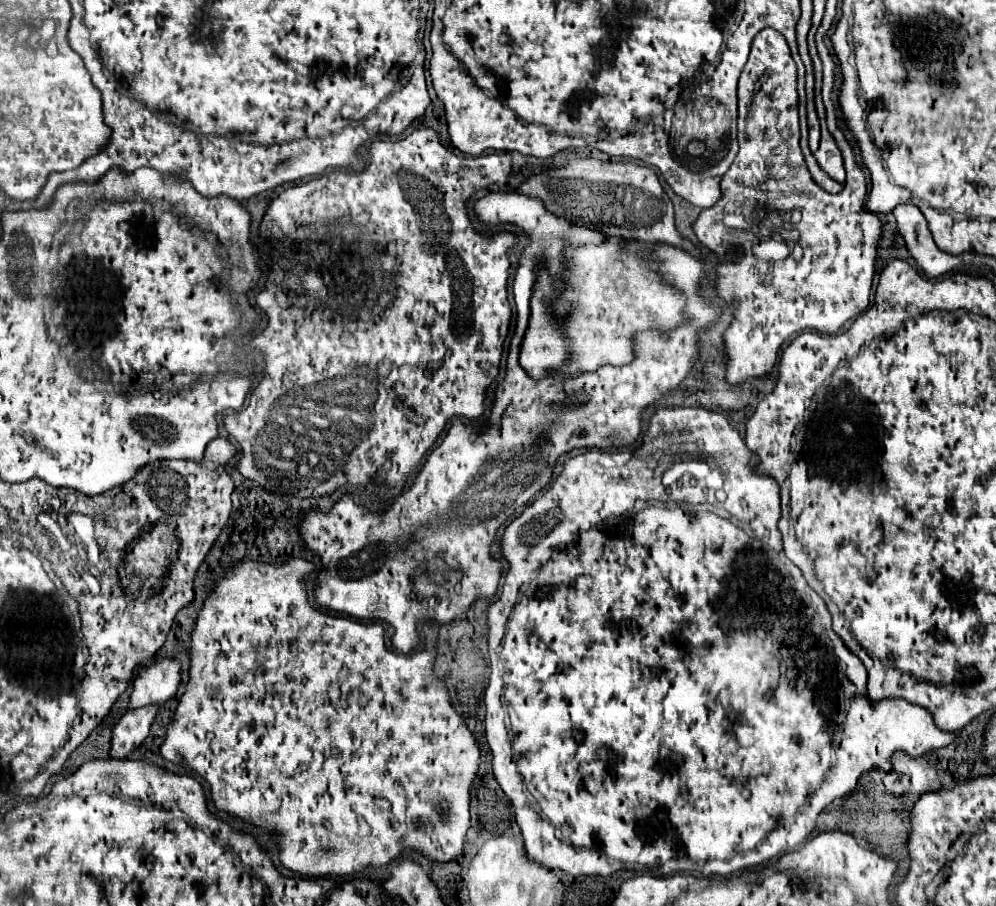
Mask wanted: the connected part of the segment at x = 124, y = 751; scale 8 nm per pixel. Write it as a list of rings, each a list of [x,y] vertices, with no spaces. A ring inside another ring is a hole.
[[[146,705],[140,709],[128,709],[112,731],[110,757],[124,759],[132,749],[140,747],[150,733],[150,727],[160,711],[160,705]]]

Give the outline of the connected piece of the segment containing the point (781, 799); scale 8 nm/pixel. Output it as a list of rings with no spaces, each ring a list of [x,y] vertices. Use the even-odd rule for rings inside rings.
[[[676,407],[676,409],[658,409],[654,413],[654,417],[648,423],[648,431],[642,435],[642,441],[634,451],[590,449],[586,453],[580,453],[568,459],[564,465],[564,471],[560,473],[560,477],[552,481],[550,489],[532,505],[528,505],[522,511],[522,515],[516,517],[506,527],[506,533],[502,537],[502,553],[508,559],[510,569],[506,573],[506,583],[502,587],[502,593],[498,595],[498,601],[494,601],[486,610],[492,670],[486,697],[484,697],[486,739],[492,749],[494,777],[514,805],[516,823],[521,829],[526,857],[530,861],[536,863],[540,861],[538,865],[560,869],[574,877],[578,875],[610,877],[616,871],[624,871],[624,869],[626,871],[642,871],[652,867],[660,869],[664,863],[672,859],[676,859],[684,871],[692,869],[702,875],[732,873],[738,869],[764,865],[770,859],[778,859],[784,853],[790,853],[798,845],[802,845],[806,837],[812,833],[818,813],[834,799],[852,791],[858,783],[858,777],[864,771],[870,771],[870,769],[884,769],[886,773],[892,771],[890,759],[896,751],[904,751],[912,757],[920,757],[928,751],[934,751],[958,741],[960,737],[958,731],[942,731],[934,723],[932,713],[928,713],[928,709],[920,705],[908,703],[904,699],[868,701],[866,669],[862,661],[856,655],[852,655],[844,647],[840,637],[834,633],[832,617],[826,609],[826,603],[806,583],[802,571],[784,555],[782,537],[778,531],[778,519],[780,519],[778,485],[776,481],[770,481],[770,477],[760,477],[752,471],[752,453],[748,451],[738,431],[732,429],[730,423],[716,411],[708,411],[704,407]],[[694,453],[710,453],[710,457],[714,457],[724,477],[722,489],[726,493],[726,501],[722,503],[722,507],[732,517],[736,517],[736,521],[730,517],[720,517],[716,511],[708,511],[702,507],[672,505],[666,501],[660,501],[660,505],[656,505],[656,497],[660,497],[660,493],[654,495],[656,491],[654,471],[660,467],[662,461],[668,463],[668,459],[684,457],[684,455],[694,457]],[[638,499],[646,499],[640,505],[642,509],[634,507]],[[750,545],[756,545],[764,553],[764,561],[770,563],[770,575],[734,575],[736,553]],[[850,697],[852,697],[852,705],[848,705],[848,721],[844,721],[844,731],[840,733],[840,723],[842,723],[840,711],[846,707]],[[786,825],[788,825],[788,841],[786,839],[764,841],[776,827],[782,827],[784,831]]]

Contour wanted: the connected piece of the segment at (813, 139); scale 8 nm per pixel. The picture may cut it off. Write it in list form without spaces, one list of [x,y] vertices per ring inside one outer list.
[[[806,89],[808,93],[808,133],[810,133],[810,149],[812,153],[818,149],[820,143],[820,125],[814,109],[814,89]]]

